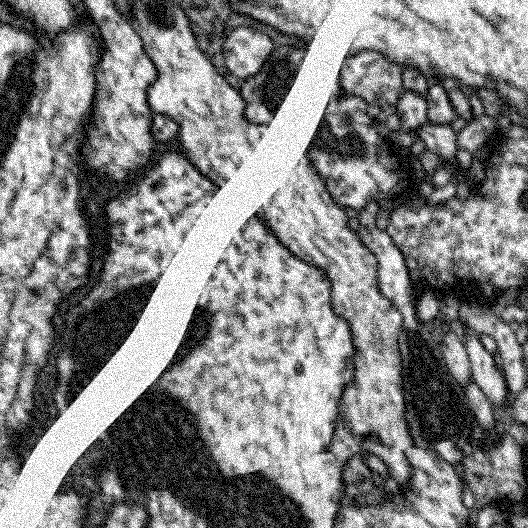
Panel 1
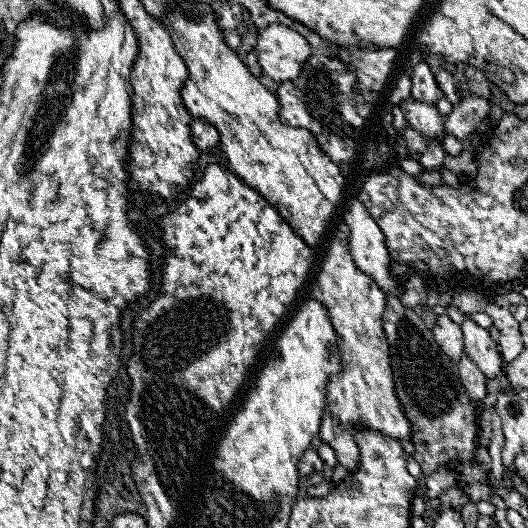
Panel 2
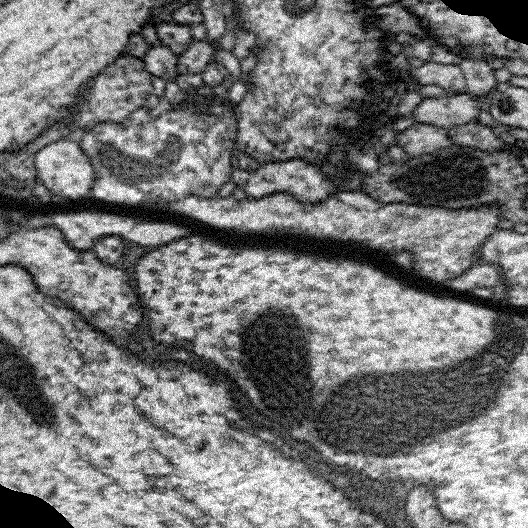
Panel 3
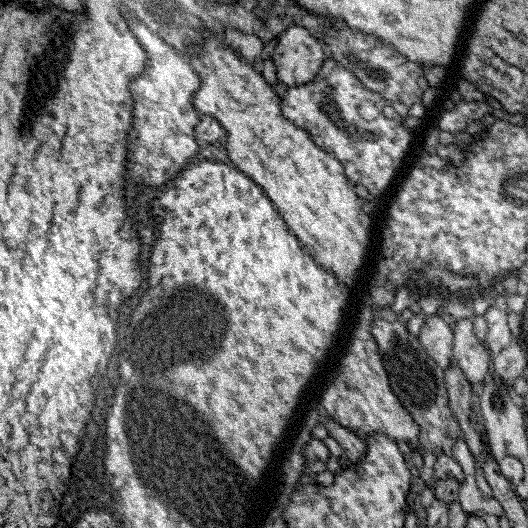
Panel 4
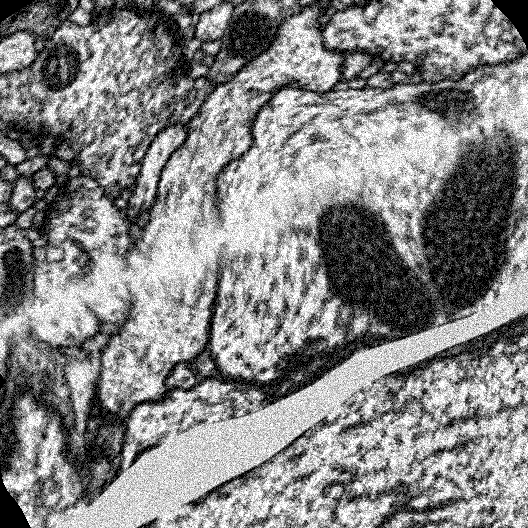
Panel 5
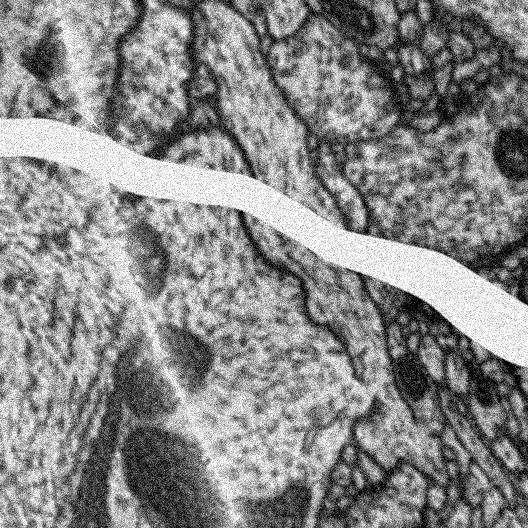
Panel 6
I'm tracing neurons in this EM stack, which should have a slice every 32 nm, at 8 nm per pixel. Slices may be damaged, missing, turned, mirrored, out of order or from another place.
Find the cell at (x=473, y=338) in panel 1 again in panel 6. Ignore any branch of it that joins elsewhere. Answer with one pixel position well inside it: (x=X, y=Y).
(x=458, y=373)

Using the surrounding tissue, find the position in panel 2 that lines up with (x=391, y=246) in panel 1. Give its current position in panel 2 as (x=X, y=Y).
(x=365, y=217)

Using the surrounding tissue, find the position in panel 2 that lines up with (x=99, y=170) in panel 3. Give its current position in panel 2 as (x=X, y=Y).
(x=302, y=84)

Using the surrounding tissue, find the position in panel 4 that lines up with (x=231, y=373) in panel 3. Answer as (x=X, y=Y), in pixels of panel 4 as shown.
(x=148, y=285)

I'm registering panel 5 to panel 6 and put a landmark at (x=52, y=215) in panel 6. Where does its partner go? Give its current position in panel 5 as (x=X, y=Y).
(x=301, y=509)

